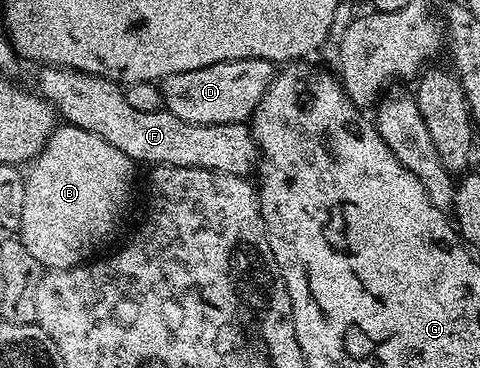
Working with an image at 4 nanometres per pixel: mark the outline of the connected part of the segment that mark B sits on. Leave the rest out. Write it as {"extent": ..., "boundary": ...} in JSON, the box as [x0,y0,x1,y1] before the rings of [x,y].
{"extent":[17,124,136,270],"boundary":[[[70,124],[56,125],[55,131],[51,133],[47,143],[43,145],[43,151],[33,159],[29,169],[25,174],[27,180],[25,184],[25,213],[21,216],[17,236],[23,241],[25,248],[29,248],[33,260],[37,260],[40,267],[47,270],[68,270],[70,266],[78,266],[84,260],[90,259],[96,253],[94,250],[98,246],[105,245],[114,236],[115,229],[122,224],[123,217],[126,216],[127,209],[131,206],[131,197],[135,194],[136,163],[132,162],[129,156],[125,156],[125,152],[121,152],[121,148],[113,148],[113,144],[109,144],[109,140],[101,140],[101,136],[93,136],[93,132],[85,132],[85,128],[77,128]]]}

